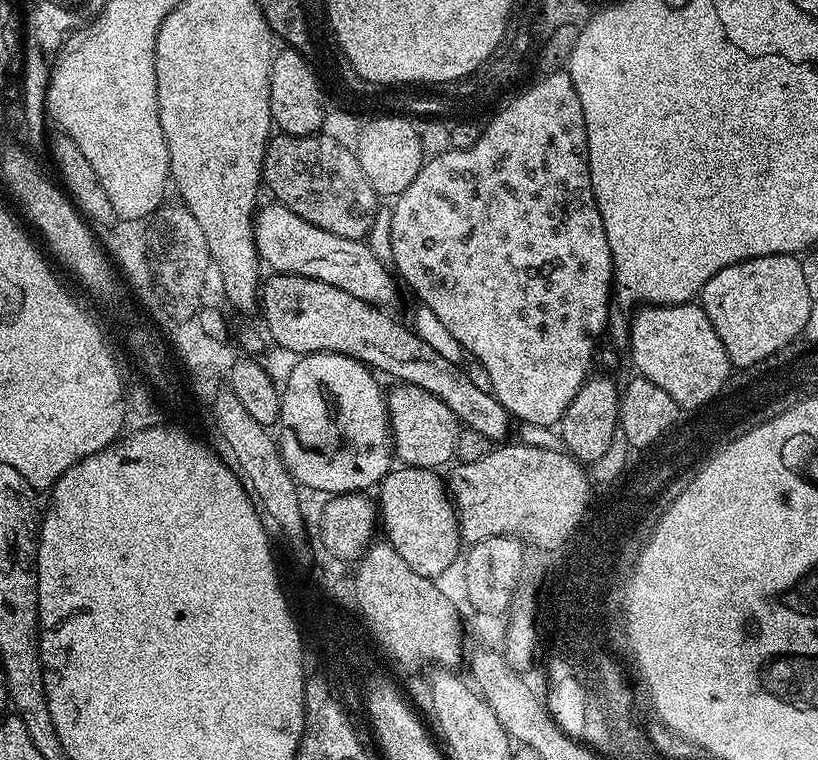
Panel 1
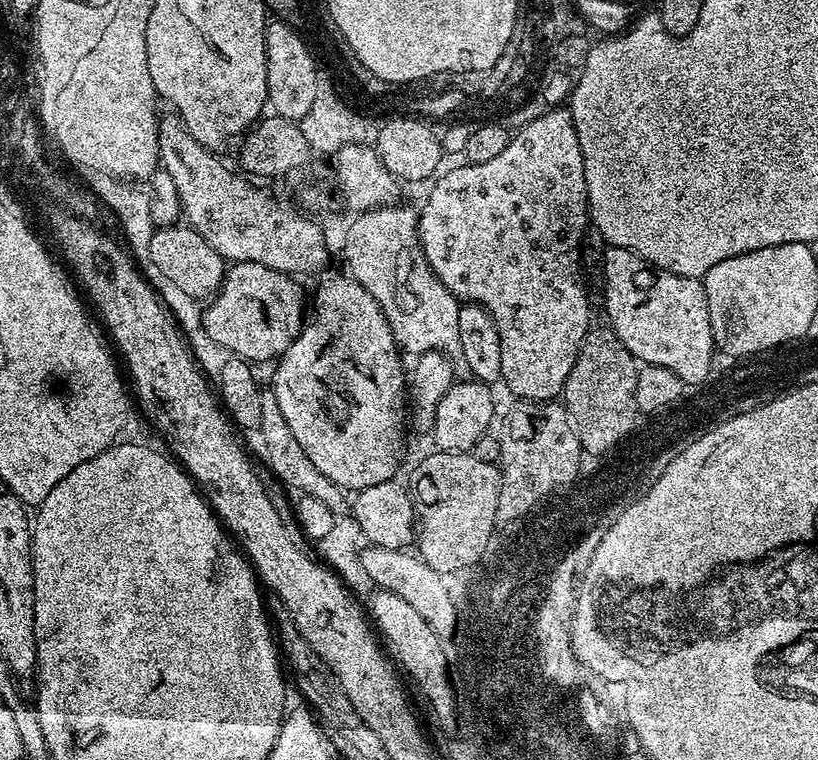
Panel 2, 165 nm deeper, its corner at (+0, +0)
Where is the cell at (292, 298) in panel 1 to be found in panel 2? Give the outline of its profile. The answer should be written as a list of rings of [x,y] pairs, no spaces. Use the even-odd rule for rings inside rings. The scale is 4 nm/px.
[[[262,262],[233,263],[225,271],[220,291],[204,312],[203,335],[233,357],[257,362],[275,361],[298,338],[306,323],[306,296],[286,272],[270,270]]]

